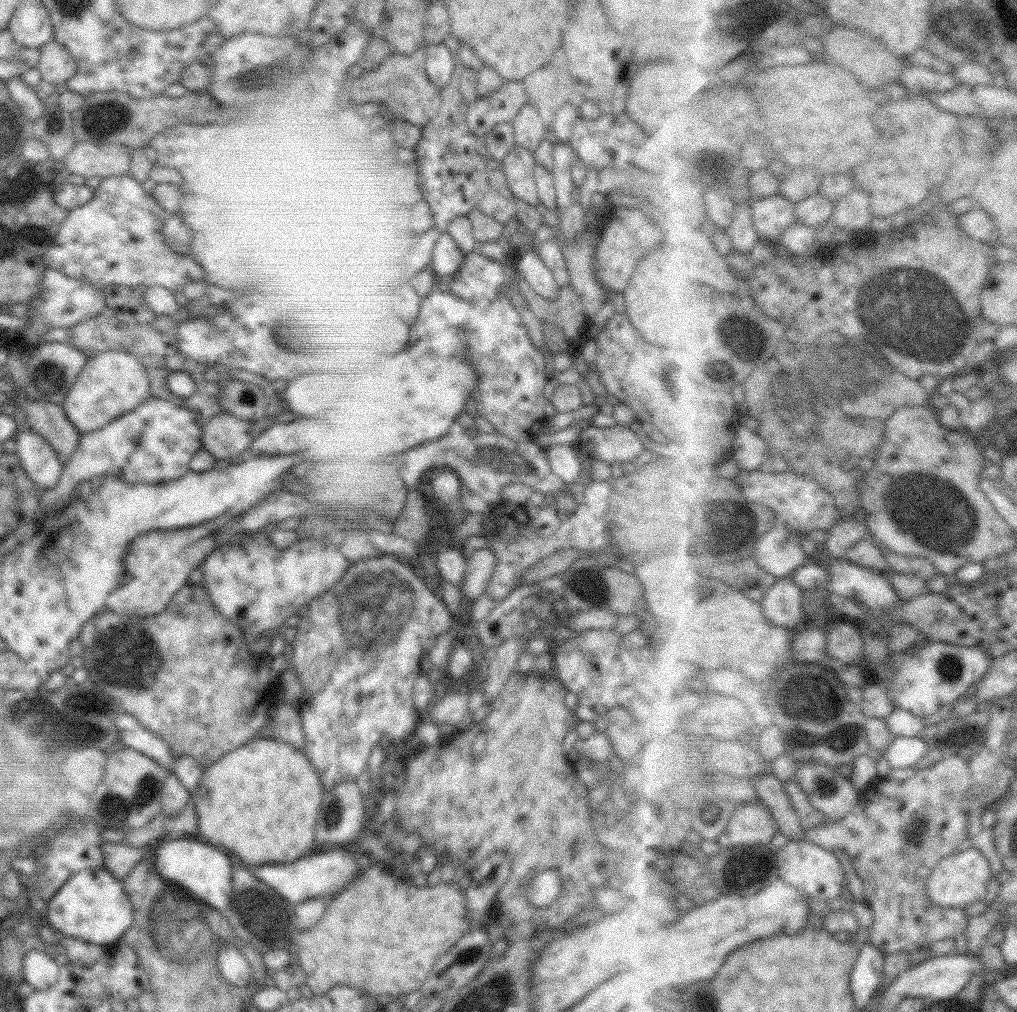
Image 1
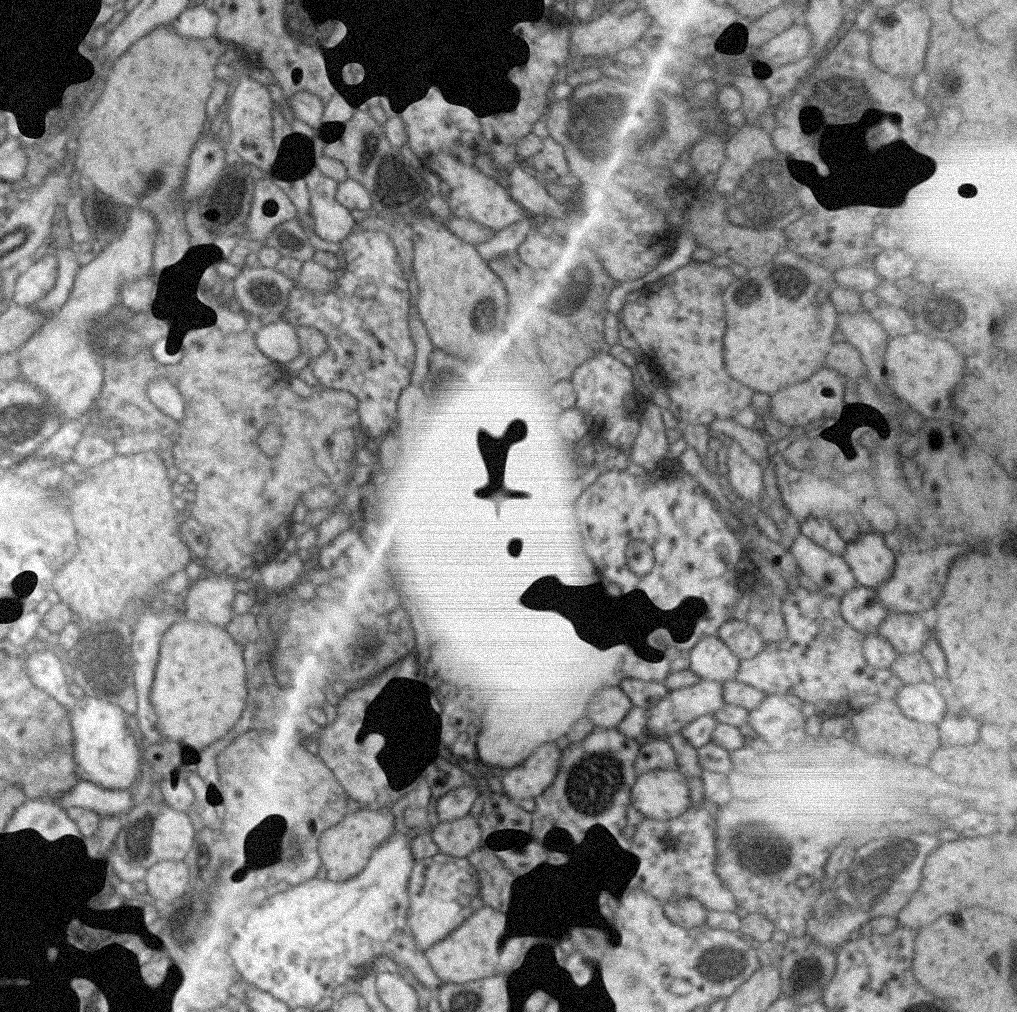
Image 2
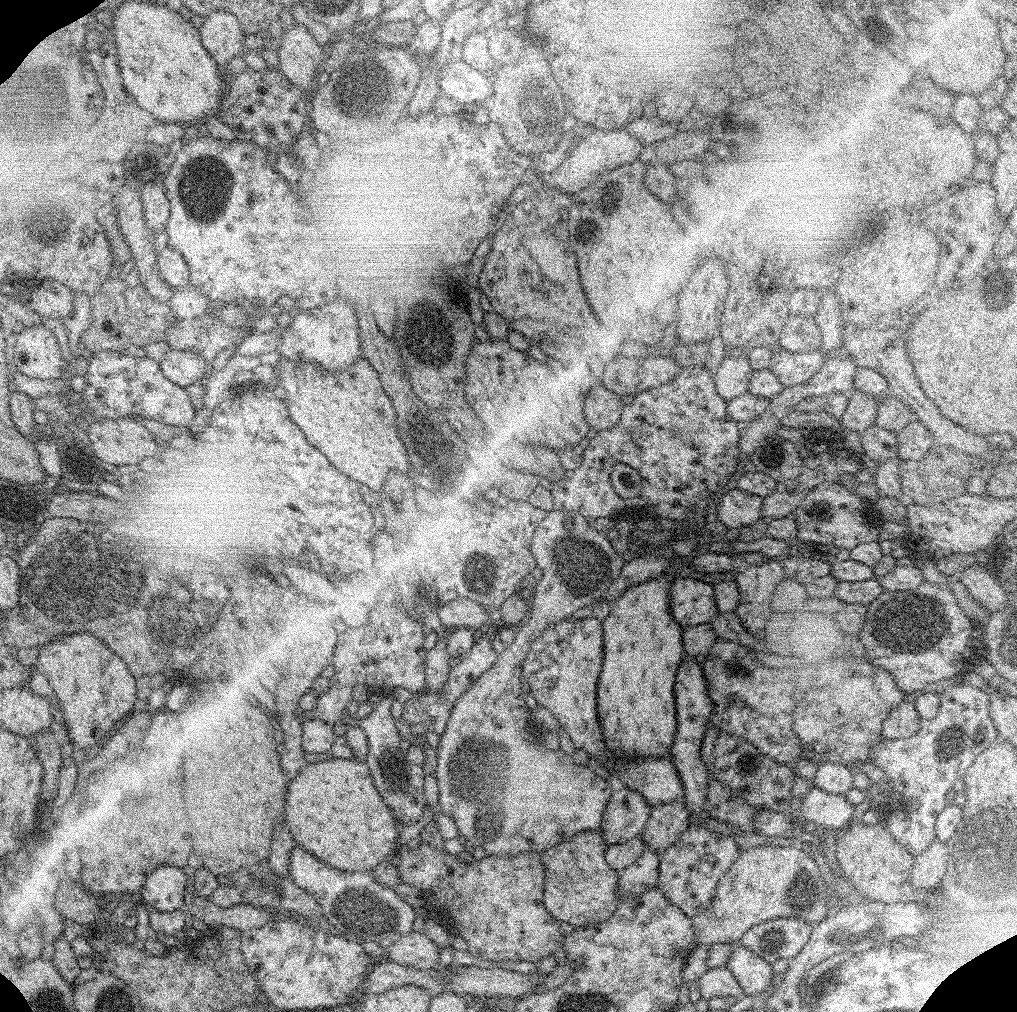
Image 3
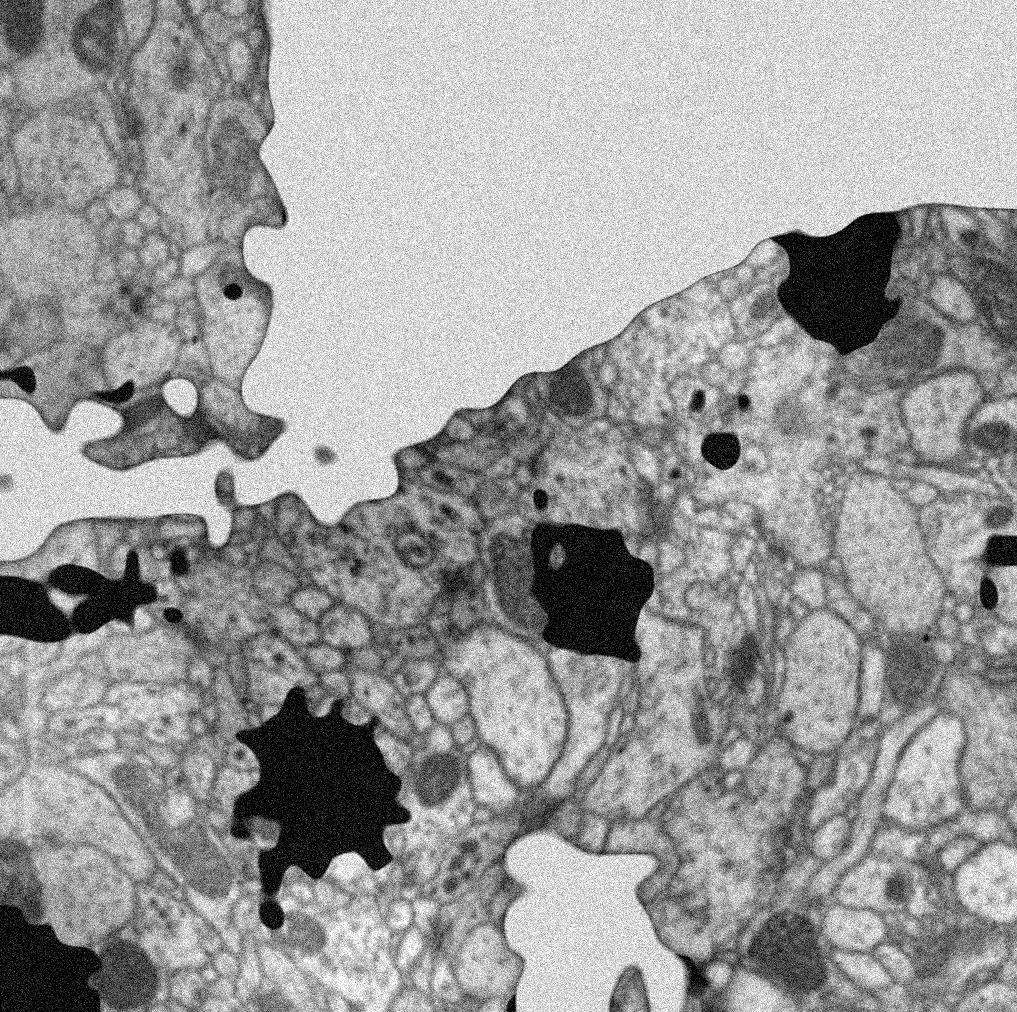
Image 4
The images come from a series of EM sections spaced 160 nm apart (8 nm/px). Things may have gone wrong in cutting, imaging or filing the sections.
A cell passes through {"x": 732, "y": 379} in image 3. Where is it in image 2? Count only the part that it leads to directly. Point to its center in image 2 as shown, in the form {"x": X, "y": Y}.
{"x": 804, "y": 494}

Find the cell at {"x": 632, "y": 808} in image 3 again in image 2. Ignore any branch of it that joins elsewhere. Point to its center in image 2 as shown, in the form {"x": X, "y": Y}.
{"x": 455, "y": 806}

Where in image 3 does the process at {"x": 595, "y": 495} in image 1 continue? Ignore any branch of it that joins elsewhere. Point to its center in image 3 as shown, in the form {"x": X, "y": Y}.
{"x": 470, "y": 546}

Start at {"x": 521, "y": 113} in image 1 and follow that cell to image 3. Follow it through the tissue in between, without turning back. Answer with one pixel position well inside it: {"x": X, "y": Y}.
{"x": 792, "y": 368}

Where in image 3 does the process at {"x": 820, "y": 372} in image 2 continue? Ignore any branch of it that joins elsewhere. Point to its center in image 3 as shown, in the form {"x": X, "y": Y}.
{"x": 701, "y": 309}

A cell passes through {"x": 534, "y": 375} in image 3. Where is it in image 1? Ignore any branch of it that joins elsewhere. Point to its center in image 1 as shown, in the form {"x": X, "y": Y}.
{"x": 612, "y": 445}

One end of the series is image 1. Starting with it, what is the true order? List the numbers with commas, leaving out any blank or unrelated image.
1, 2, 4, 3

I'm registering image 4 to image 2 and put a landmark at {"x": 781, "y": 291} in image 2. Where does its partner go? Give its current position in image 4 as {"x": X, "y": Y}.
{"x": 233, "y": 278}

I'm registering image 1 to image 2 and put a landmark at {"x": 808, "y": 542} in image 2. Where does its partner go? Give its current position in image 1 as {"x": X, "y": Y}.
{"x": 537, "y": 200}

